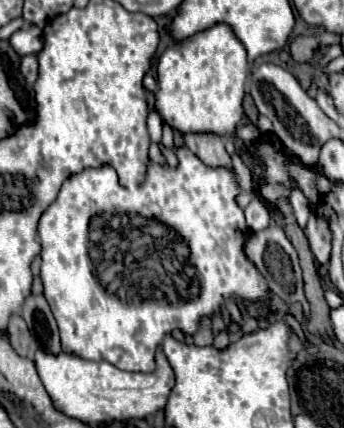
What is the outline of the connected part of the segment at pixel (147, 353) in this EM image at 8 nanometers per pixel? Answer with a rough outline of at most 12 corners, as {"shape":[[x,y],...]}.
{"shape":[[179,147],[39,219],[61,347],[151,373],[267,299],[233,171]]}

